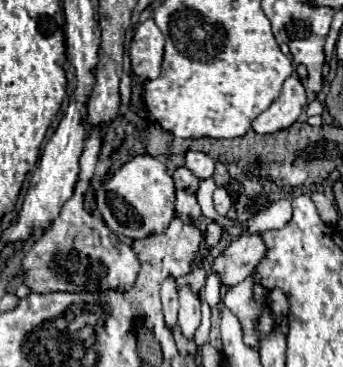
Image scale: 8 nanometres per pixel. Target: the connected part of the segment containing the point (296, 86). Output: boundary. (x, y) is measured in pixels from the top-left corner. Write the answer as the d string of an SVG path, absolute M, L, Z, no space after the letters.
M290 75L284 83L280 97L264 113L260 113L254 119L252 129L260 135L282 131L284 127L290 127L292 123L296 123L306 103L308 101L306 101L306 91L304 91L302 81Z

